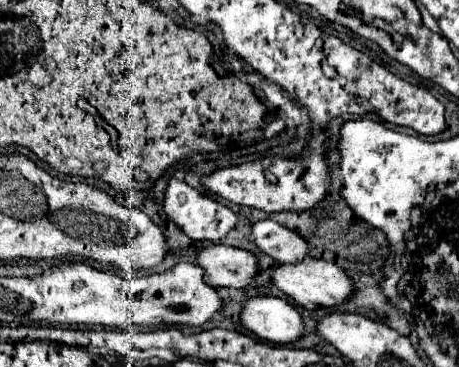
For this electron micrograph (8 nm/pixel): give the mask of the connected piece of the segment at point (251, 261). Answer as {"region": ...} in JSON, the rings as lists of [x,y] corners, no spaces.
{"region":[[[210,245],[198,253],[198,265],[206,269],[206,281],[214,287],[246,289],[258,275],[256,255],[228,245]]]}

